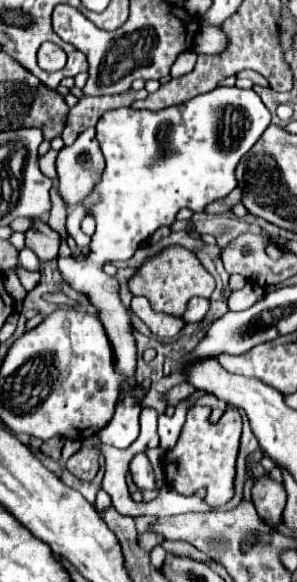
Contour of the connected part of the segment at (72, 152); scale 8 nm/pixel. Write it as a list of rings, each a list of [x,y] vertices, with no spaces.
[[[94,128],[82,132],[72,146],[58,152],[56,172],[58,192],[66,206],[76,206],[92,194],[104,172],[104,156],[96,144]]]

